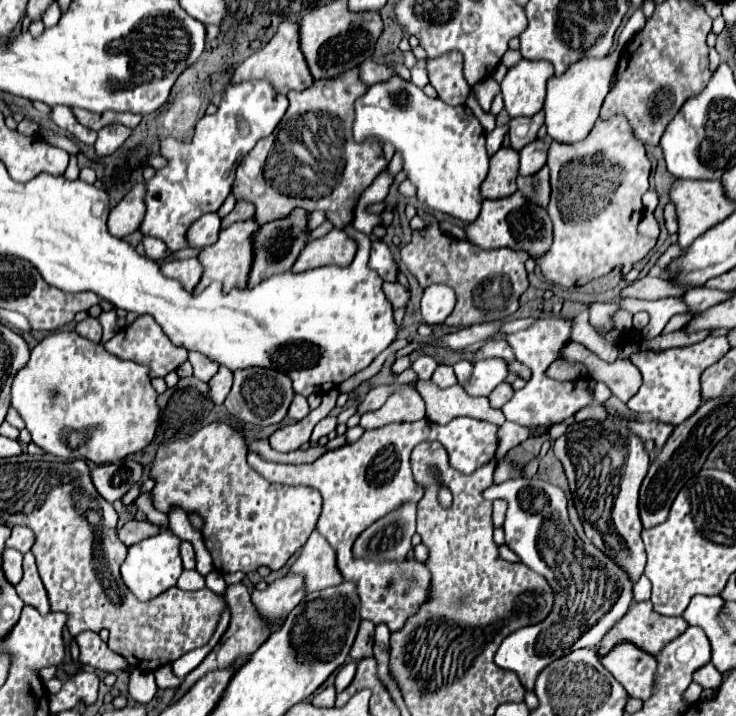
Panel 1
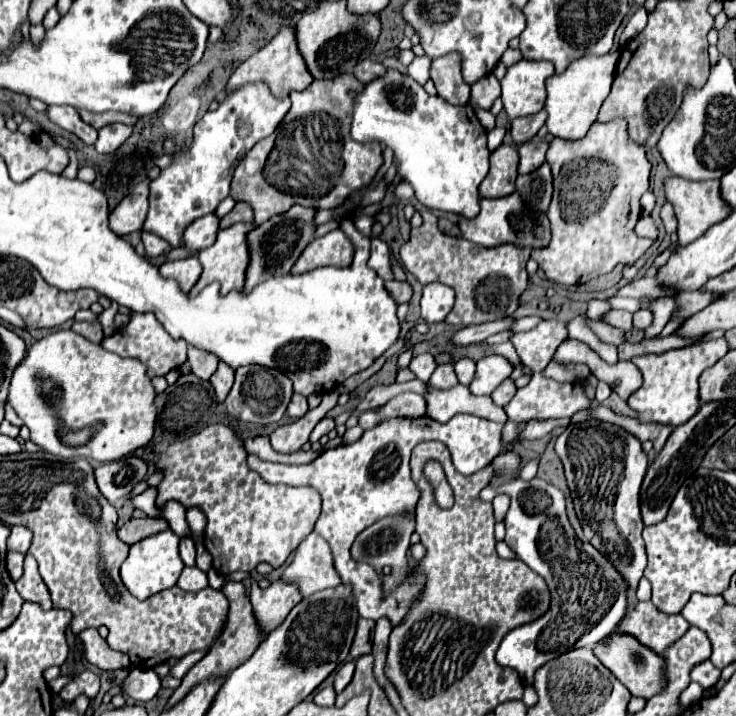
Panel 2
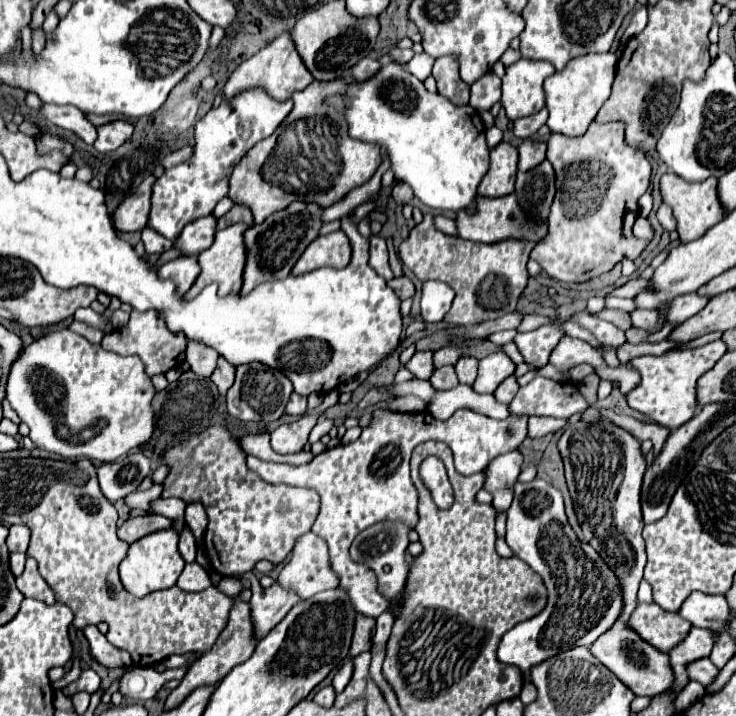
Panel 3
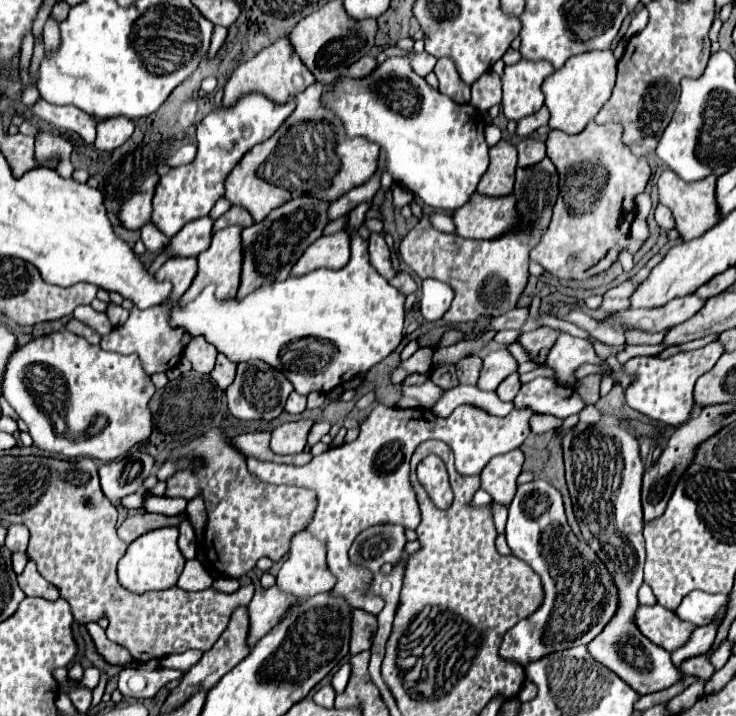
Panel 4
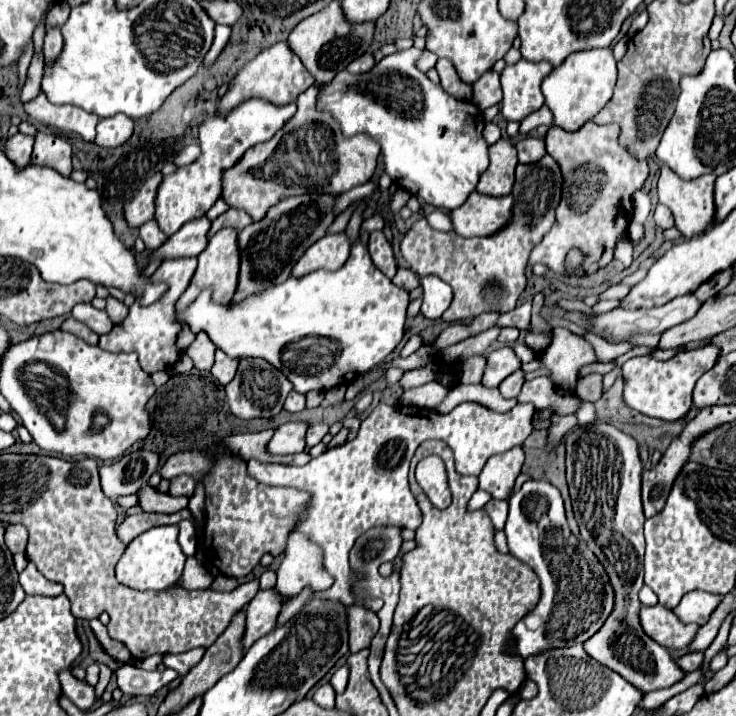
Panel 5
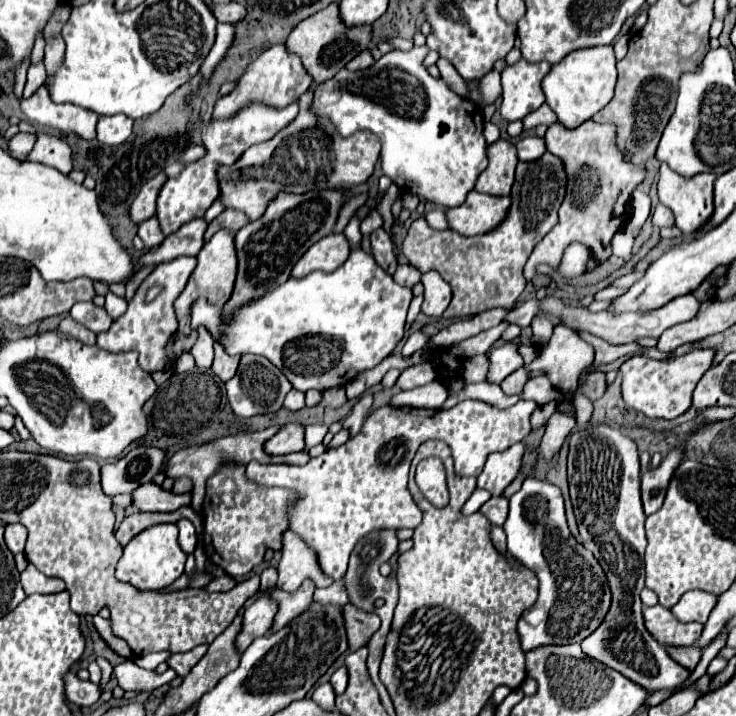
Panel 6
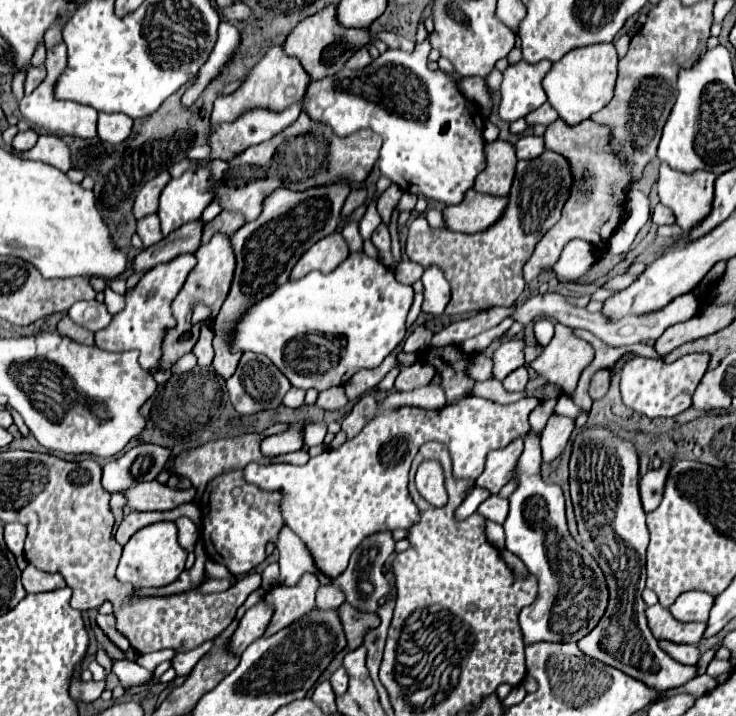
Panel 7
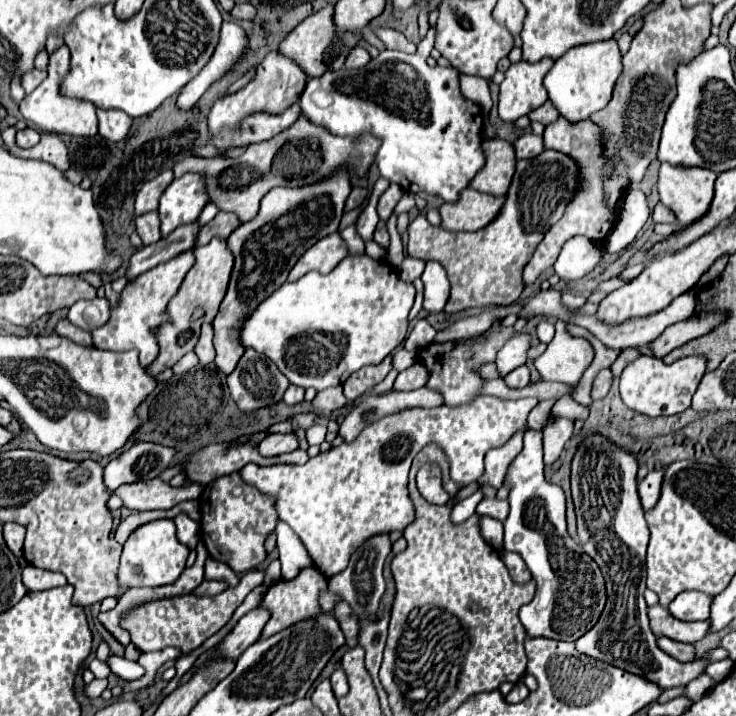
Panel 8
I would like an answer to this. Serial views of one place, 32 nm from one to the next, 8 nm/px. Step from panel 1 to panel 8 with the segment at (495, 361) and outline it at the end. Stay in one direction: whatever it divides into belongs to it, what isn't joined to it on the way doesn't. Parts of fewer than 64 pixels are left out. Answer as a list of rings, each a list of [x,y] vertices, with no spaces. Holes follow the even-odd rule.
[[[526,332],[512,336],[512,340],[508,340],[508,344],[500,348],[500,352],[496,354],[496,362],[494,362],[500,378],[504,378],[514,368],[526,364],[528,348],[530,348],[530,336]]]

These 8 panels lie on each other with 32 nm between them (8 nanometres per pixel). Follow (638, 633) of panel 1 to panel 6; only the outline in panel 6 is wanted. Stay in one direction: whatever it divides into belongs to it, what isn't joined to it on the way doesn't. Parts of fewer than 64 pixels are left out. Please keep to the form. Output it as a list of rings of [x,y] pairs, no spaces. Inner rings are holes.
[[[660,604],[646,608],[644,606],[644,626],[652,634],[654,640],[658,640],[664,646],[688,646],[694,644],[702,632],[702,626],[692,622],[684,624],[672,616],[672,612]]]

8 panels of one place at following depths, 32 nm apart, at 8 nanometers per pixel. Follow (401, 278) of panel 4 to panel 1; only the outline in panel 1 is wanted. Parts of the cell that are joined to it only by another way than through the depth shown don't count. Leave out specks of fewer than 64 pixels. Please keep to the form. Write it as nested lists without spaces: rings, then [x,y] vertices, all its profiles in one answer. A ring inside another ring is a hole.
[[[386,282],[382,288],[384,288],[384,296],[388,296],[388,300],[390,300],[390,304],[392,304],[394,310],[398,310],[400,306],[406,306],[406,302],[410,298],[410,292],[402,284],[398,284],[398,282],[396,284]]]

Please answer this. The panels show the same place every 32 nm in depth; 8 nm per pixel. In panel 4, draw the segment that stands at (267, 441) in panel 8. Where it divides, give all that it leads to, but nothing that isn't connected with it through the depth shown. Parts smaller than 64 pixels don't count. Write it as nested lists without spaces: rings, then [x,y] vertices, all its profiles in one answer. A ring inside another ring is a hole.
[[[298,420],[298,422],[288,422],[278,426],[272,432],[272,442],[270,442],[272,452],[276,454],[302,452],[306,446],[306,436],[312,426],[314,426],[314,420]]]

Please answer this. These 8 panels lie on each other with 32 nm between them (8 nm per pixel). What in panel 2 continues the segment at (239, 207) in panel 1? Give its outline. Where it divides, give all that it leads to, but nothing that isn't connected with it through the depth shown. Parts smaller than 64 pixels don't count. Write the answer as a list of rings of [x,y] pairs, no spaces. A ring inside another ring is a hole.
[[[238,202],[234,206],[232,212],[228,212],[222,220],[220,220],[220,228],[228,228],[236,222],[252,222],[254,220],[254,214],[252,214],[252,206],[250,204],[244,204],[244,202]]]

